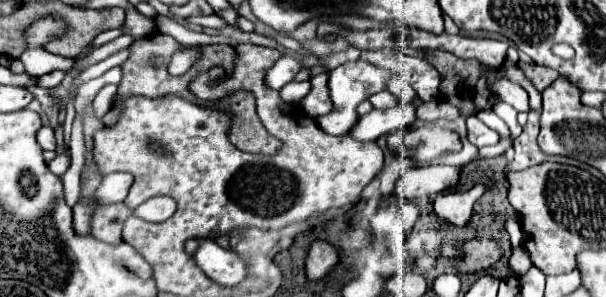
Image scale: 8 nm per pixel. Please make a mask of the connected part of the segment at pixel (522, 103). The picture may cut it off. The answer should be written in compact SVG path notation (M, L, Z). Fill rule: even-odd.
M500 80L496 84L496 92L500 94L500 98L510 104L516 112L528 112L528 92L510 80Z

